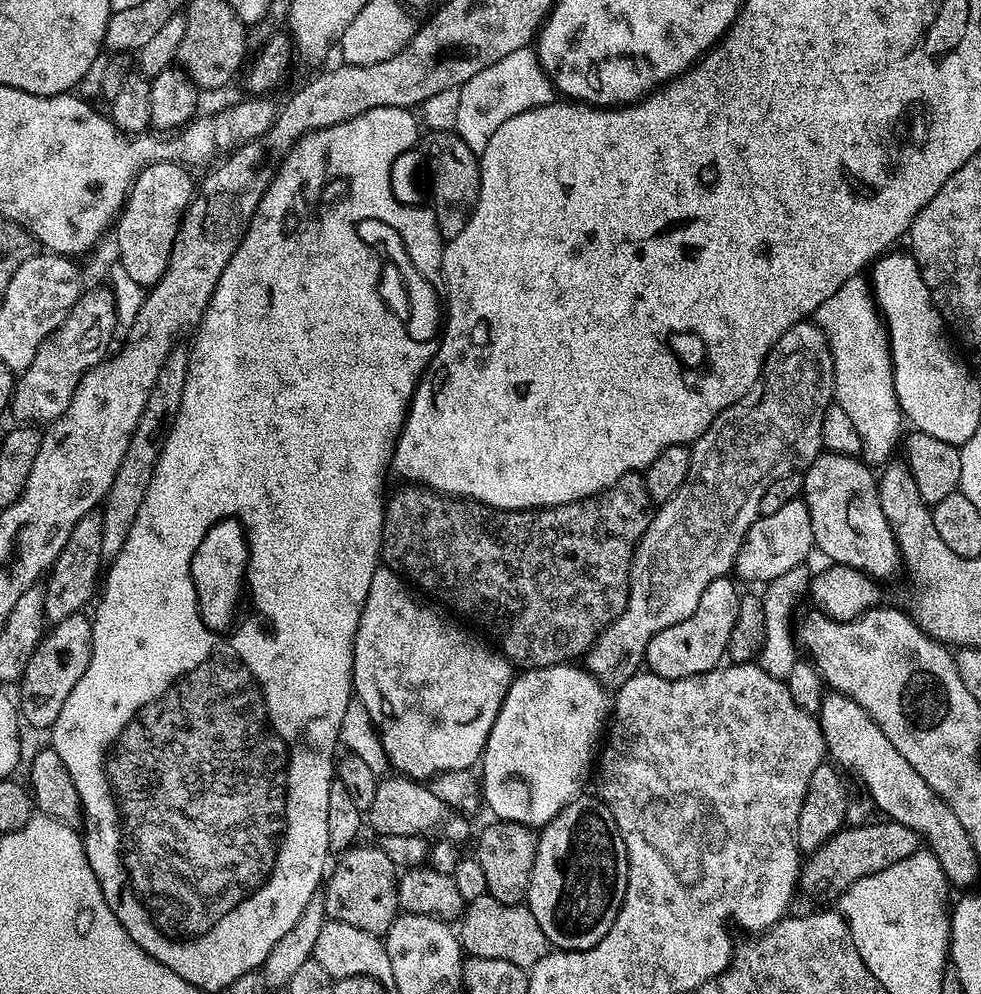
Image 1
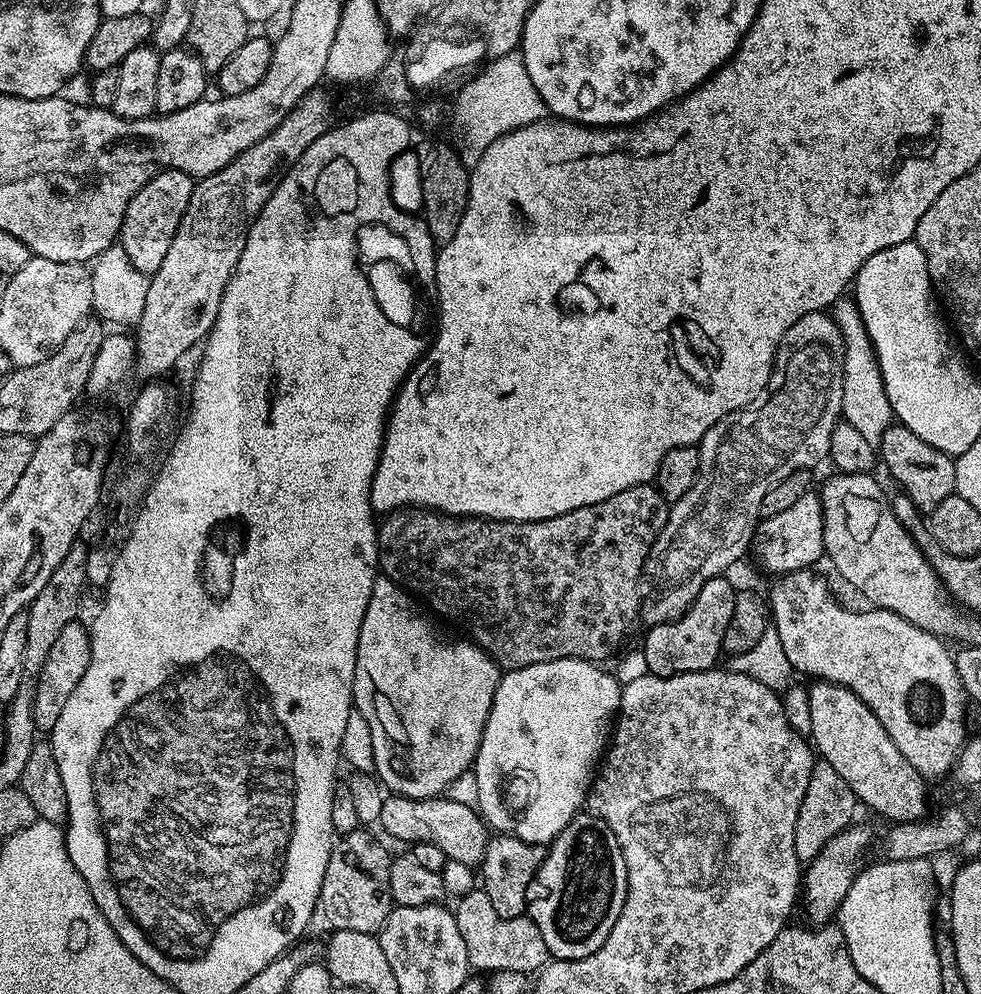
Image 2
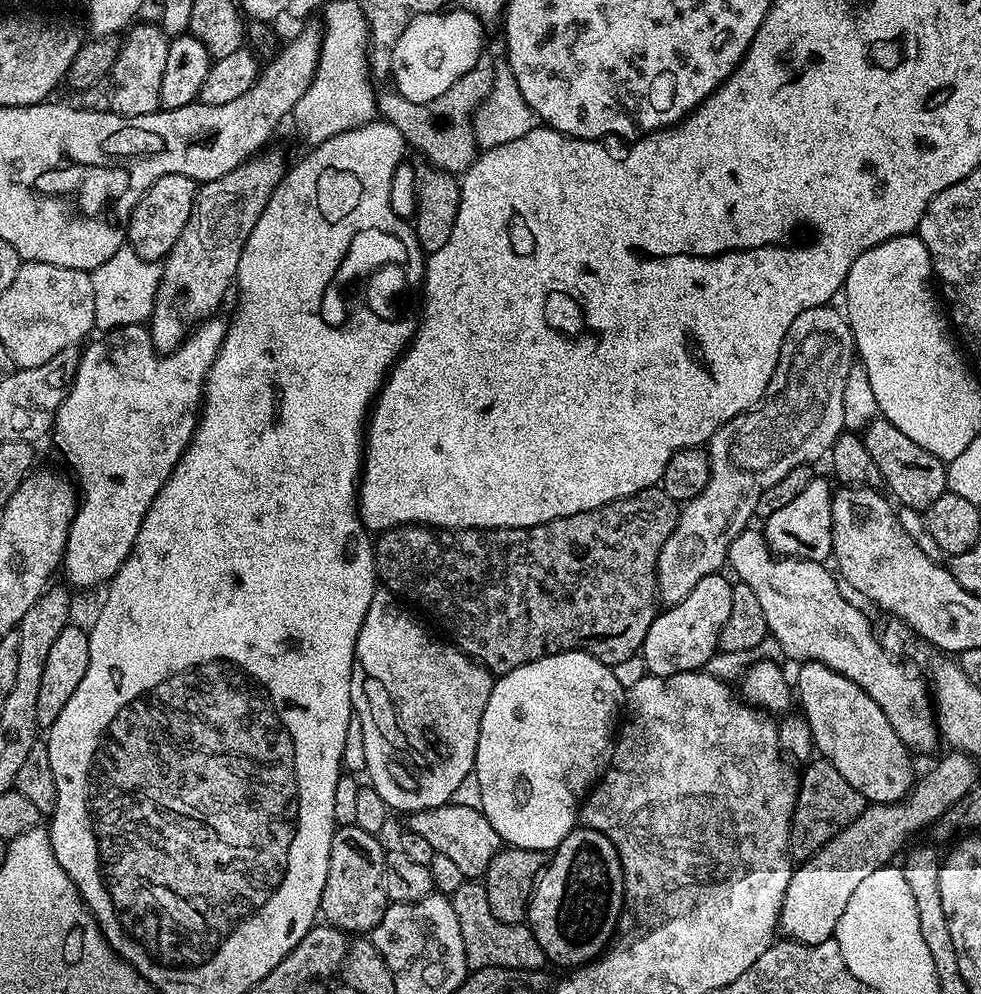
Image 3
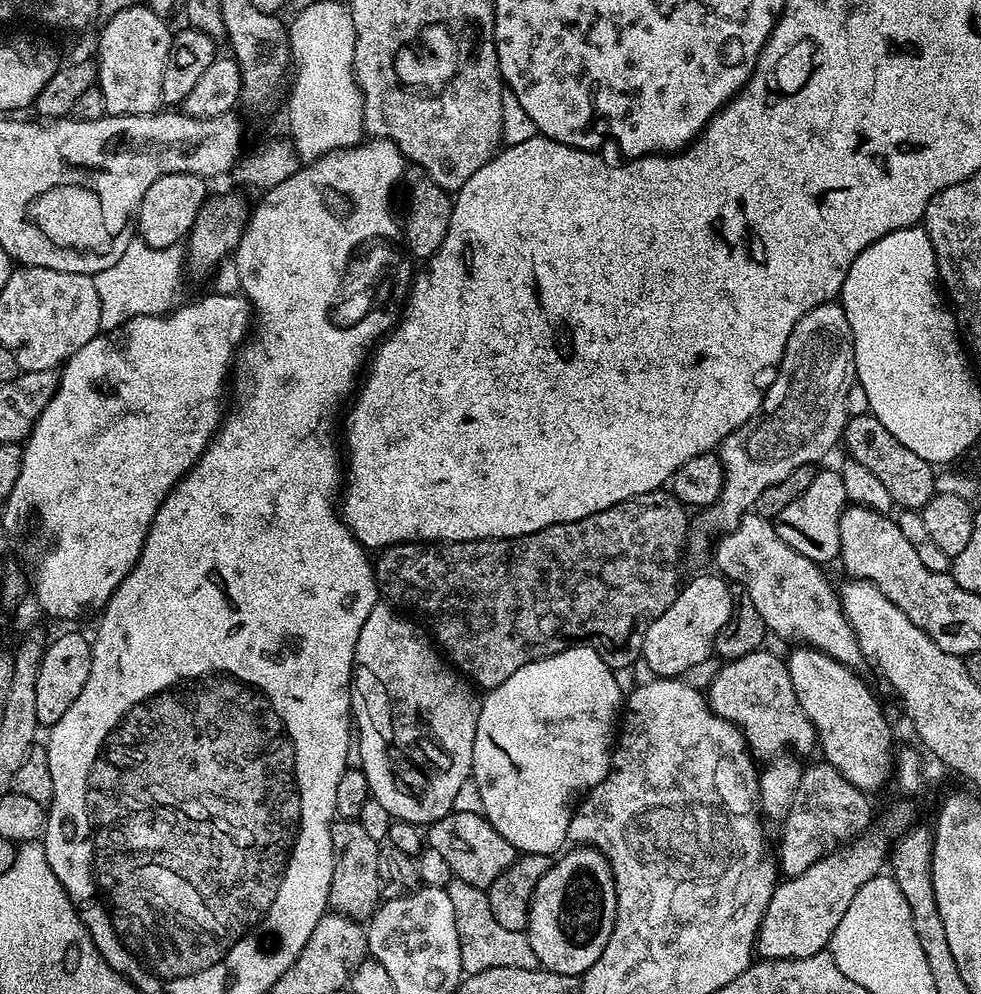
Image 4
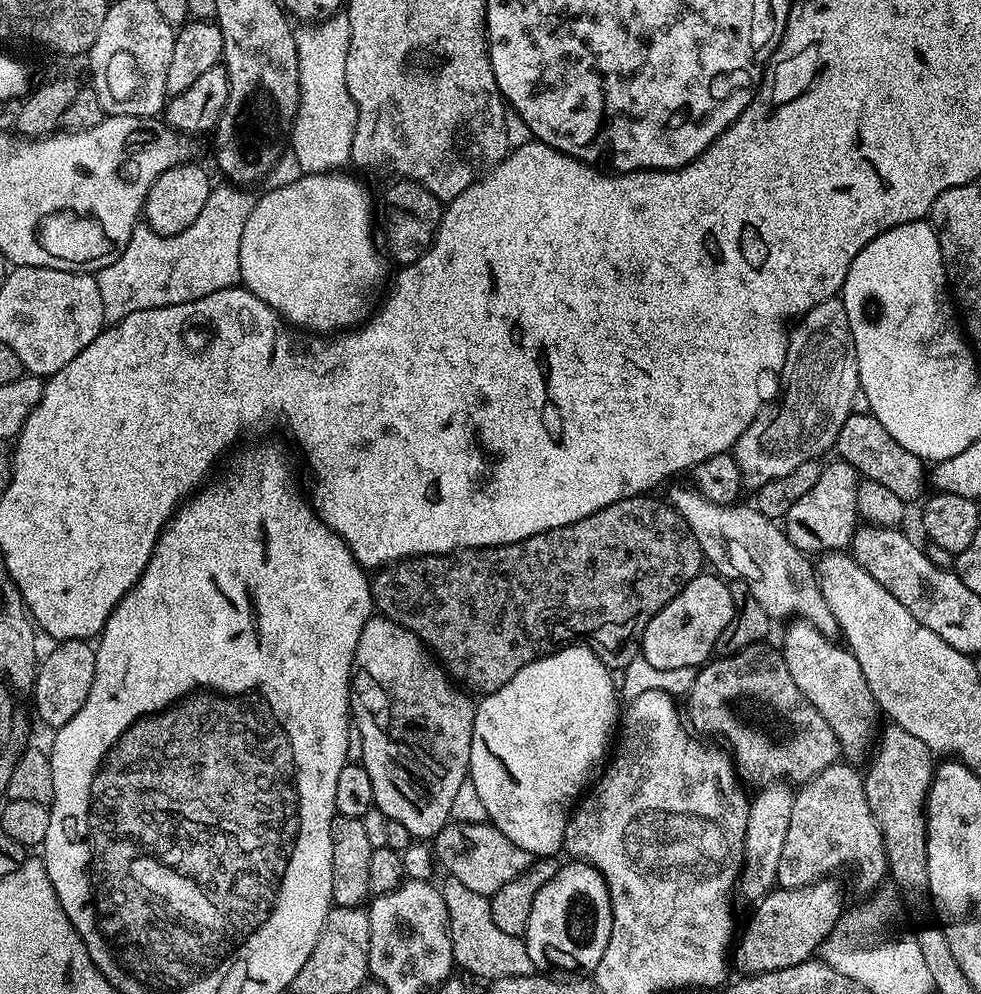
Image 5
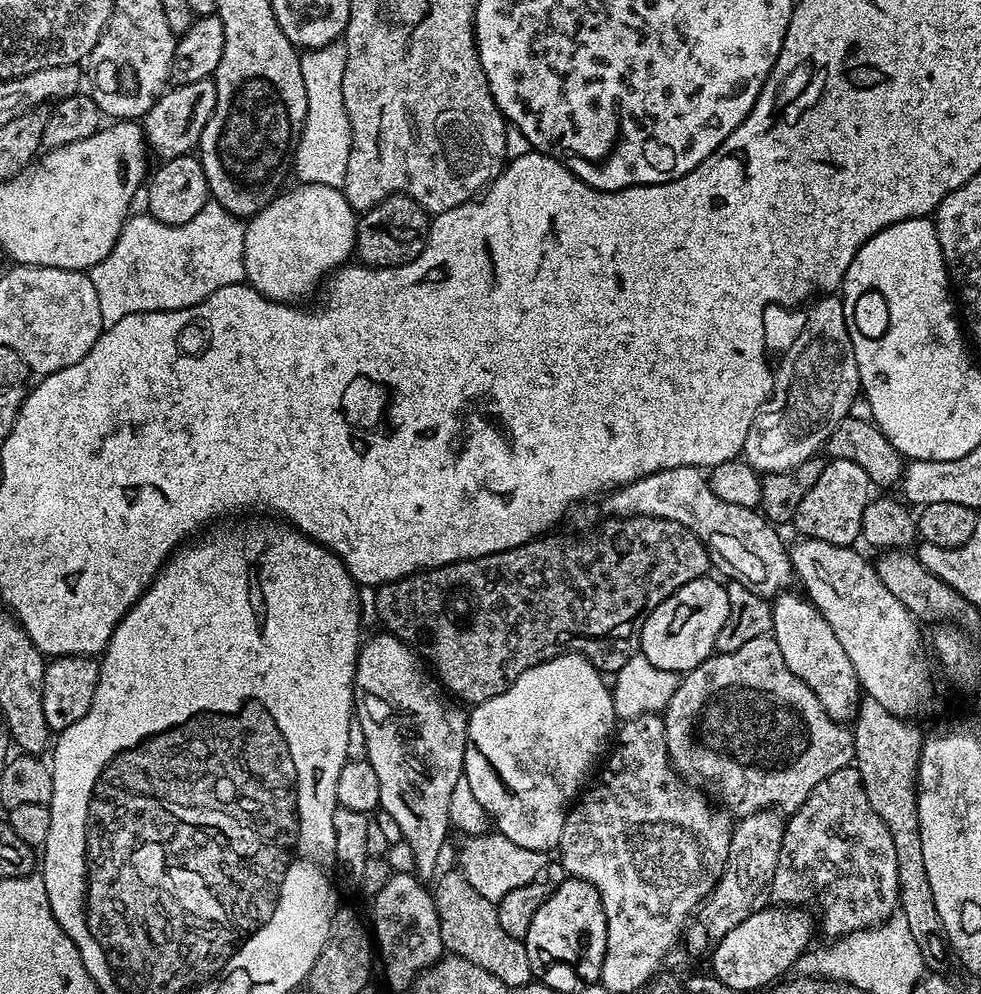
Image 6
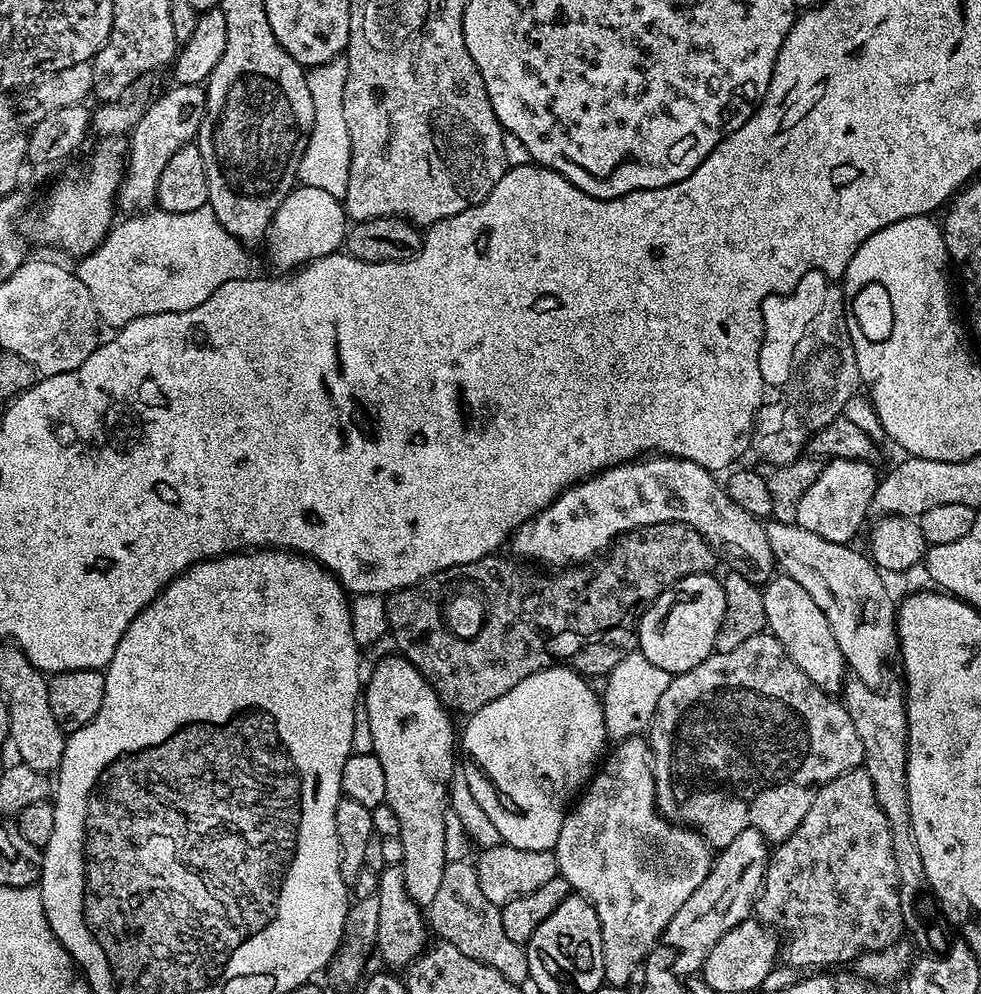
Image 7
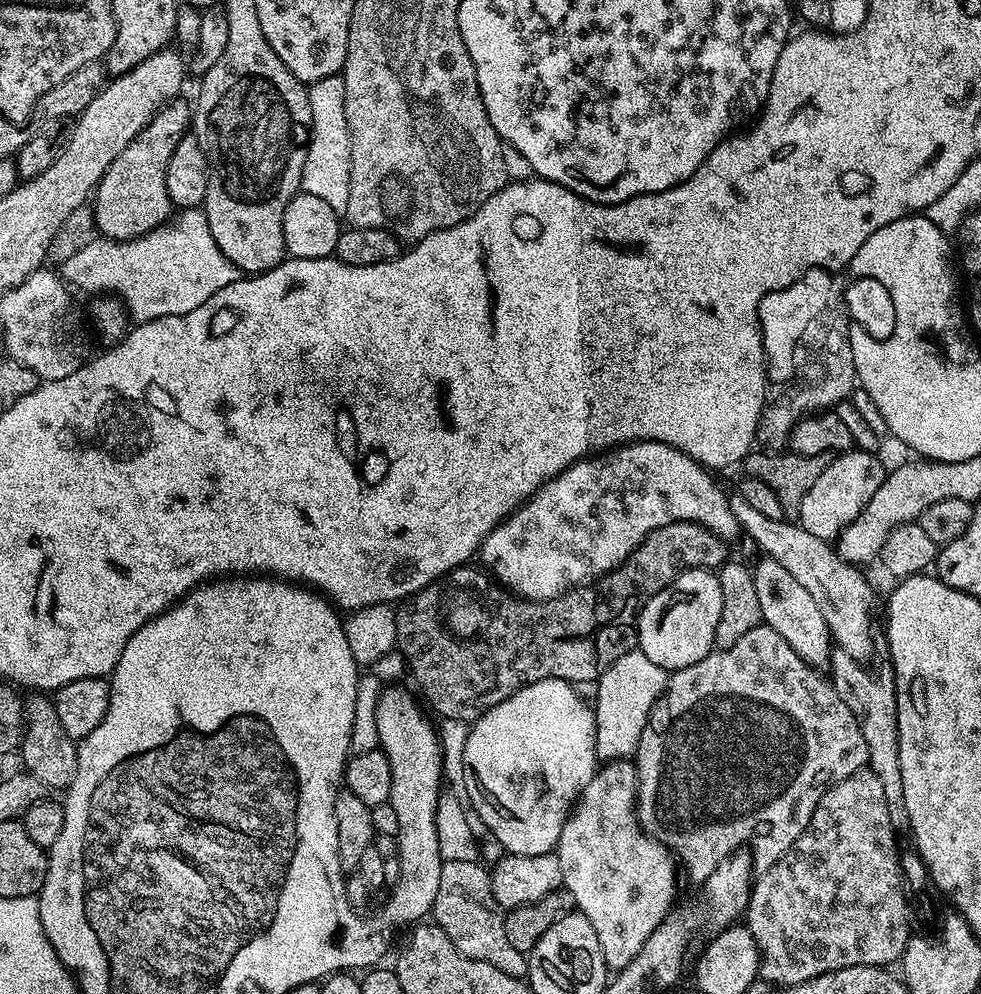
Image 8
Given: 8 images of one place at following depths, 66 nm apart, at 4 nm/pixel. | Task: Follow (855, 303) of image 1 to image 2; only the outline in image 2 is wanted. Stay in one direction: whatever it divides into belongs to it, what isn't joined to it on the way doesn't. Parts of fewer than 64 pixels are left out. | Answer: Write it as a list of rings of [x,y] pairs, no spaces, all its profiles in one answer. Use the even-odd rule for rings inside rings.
[[[851,299],[836,301],[830,315],[835,320],[844,339],[844,389],[842,390],[842,416],[854,430],[862,433],[862,438],[874,446],[879,445],[882,434],[894,423],[890,398],[886,398],[886,386],[882,382],[880,367],[876,361],[876,352],[872,349],[866,326],[860,317],[855,303]]]

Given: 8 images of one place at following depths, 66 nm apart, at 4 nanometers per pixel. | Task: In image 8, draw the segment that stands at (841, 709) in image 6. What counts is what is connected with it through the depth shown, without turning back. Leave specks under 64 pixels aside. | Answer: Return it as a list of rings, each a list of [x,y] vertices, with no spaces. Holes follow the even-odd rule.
[[[766,555],[759,557],[760,561],[752,568],[754,587],[758,589],[758,602],[762,606],[762,621],[770,625],[790,646],[794,654],[802,658],[811,668],[824,670],[829,667],[832,658],[834,641],[826,626],[826,618],[822,618],[822,610],[818,610],[818,602],[790,574],[790,570],[774,558]]]

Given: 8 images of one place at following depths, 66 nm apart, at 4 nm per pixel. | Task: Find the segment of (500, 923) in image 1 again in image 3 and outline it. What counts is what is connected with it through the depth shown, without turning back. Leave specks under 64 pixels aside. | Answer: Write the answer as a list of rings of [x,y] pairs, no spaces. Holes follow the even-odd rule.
[[[466,882],[458,886],[458,890],[454,890],[450,901],[458,916],[458,925],[465,943],[465,957],[468,960],[469,969],[489,968],[490,966],[509,970],[525,968],[525,973],[531,974],[545,967],[546,957],[542,946],[536,941],[536,935],[527,923],[498,922],[498,918],[490,914],[490,898],[486,898],[483,883]]]

